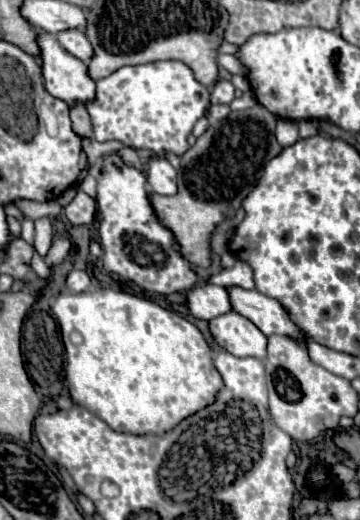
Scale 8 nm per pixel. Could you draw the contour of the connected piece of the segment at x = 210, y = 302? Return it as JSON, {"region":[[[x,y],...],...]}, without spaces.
{"region":[[[214,284],[196,286],[194,290],[190,290],[186,298],[188,298],[190,314],[202,320],[212,320],[234,310],[230,302],[230,294],[222,286],[214,286]]]}

